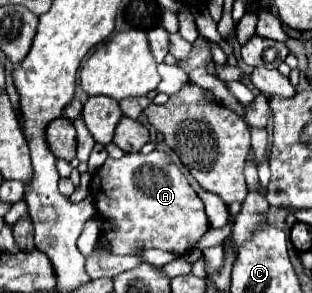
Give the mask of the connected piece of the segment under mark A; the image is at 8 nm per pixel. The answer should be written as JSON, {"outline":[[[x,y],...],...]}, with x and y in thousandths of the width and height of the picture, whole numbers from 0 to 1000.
{"outline":[[[506,509],[474,529],[397,522],[385,543],[346,536],[295,597],[288,659],[314,734],[353,768],[353,782],[327,795],[333,829],[314,843],[340,843],[340,857],[365,857],[365,870],[436,870],[468,850],[590,870],[628,843],[673,775],[647,679],[545,536]]]}

